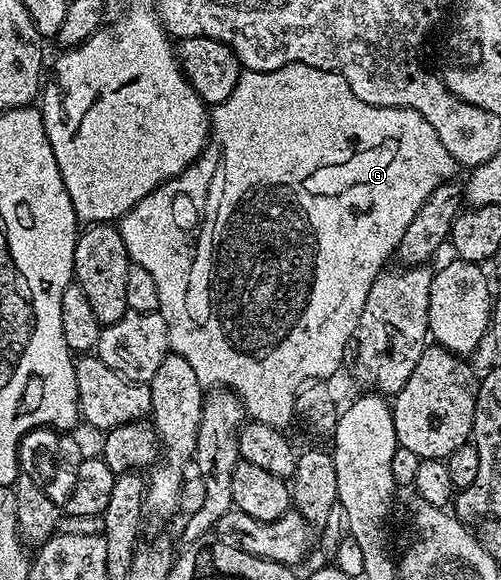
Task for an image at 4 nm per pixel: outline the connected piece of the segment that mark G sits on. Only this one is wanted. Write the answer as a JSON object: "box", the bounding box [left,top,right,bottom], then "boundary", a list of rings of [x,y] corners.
{"box":[117,64,456,429],"boundary":[[[289,64],[280,70],[272,70],[271,72],[243,71],[236,82],[236,90],[232,90],[232,94],[228,94],[228,98],[224,98],[222,104],[213,105],[208,119],[210,130],[202,153],[179,176],[174,176],[171,180],[165,180],[155,192],[148,194],[140,202],[136,202],[136,206],[132,206],[132,210],[128,210],[126,215],[121,217],[117,230],[124,238],[124,246],[130,255],[130,263],[144,266],[144,270],[148,270],[148,274],[152,274],[152,278],[156,282],[156,290],[160,290],[157,312],[162,315],[170,331],[171,349],[176,354],[188,358],[193,372],[196,373],[196,378],[200,378],[203,389],[229,388],[231,392],[237,392],[239,398],[241,398],[242,407],[246,409],[246,415],[250,420],[259,420],[261,424],[273,424],[275,428],[285,429],[287,427],[286,423],[290,419],[292,421],[295,419],[294,401],[299,389],[307,382],[314,382],[324,377],[322,375],[325,372],[334,372],[341,366],[342,359],[346,356],[346,347],[349,344],[351,347],[358,331],[360,310],[364,310],[364,302],[368,298],[368,290],[372,290],[372,282],[376,282],[376,278],[387,267],[386,259],[389,256],[391,259],[397,253],[400,238],[404,238],[404,230],[408,230],[412,218],[416,218],[416,210],[420,210],[420,206],[424,206],[424,202],[428,202],[428,194],[432,194],[432,190],[436,190],[436,186],[455,179],[456,165],[452,154],[448,154],[448,150],[444,150],[444,142],[440,142],[436,130],[432,130],[432,126],[428,126],[428,122],[419,112],[411,108],[381,108],[380,106],[372,106],[368,102],[360,102],[360,98],[356,98],[356,94],[352,94],[348,82],[340,73],[320,70],[307,64]]]}

